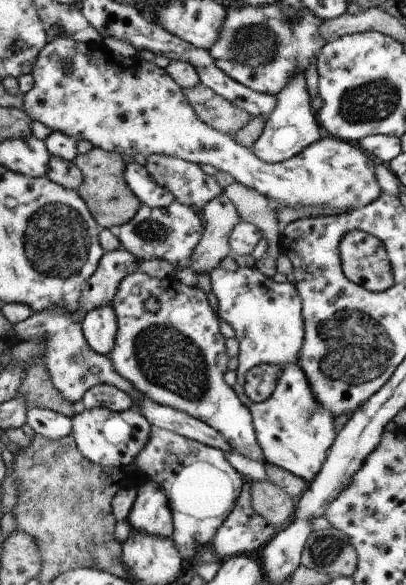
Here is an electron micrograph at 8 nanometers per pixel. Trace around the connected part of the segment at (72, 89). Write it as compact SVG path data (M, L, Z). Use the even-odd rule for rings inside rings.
M64 36L56 37L54 42L50 42L49 45L46 45L45 49L38 54L37 61L34 62L34 70L32 70L31 74L34 77L34 85L29 92L24 93L26 102L24 102L23 108L25 113L29 115L31 119L42 122L43 125L48 126L48 128L51 128L53 131L64 132L66 136L72 136L72 138L76 138L80 141L88 140L92 142L92 146L94 147L101 147L102 150L117 152L126 159L131 159L134 153L142 154L145 159L152 154L164 154L166 156L180 157L186 159L188 162L211 164L214 168L222 170L222 172L232 174L237 182L244 184L244 186L248 186L248 188L257 190L266 198L274 198L274 200L278 200L278 202L282 204L283 208L295 208L298 205L328 206L328 208L332 208L332 210L346 210L346 208L357 209L370 204L370 202L374 202L374 200L380 197L383 192L380 188L380 184L378 184L378 180L376 180L376 174L374 174L374 168L376 168L378 161L374 160L371 156L364 154L356 144L348 143L342 139L337 139L336 137L329 135L328 138L321 138L318 142L313 142L308 146L308 148L302 150L300 154L296 154L296 156L293 156L288 160L283 160L282 162L274 164L264 162L262 159L259 159L249 147L238 144L238 141L233 136L221 133L214 127L208 126L205 122L202 122L201 119L198 118L193 106L190 106L186 95L184 94L184 89L181 86L178 86L178 83L174 82L173 78L170 78L166 69L158 68L153 61L143 61L142 59L138 59L137 54L131 57L122 56L119 53L116 55L114 52L110 51L106 45L104 45L103 41L86 44L83 42L76 42L74 39Z

